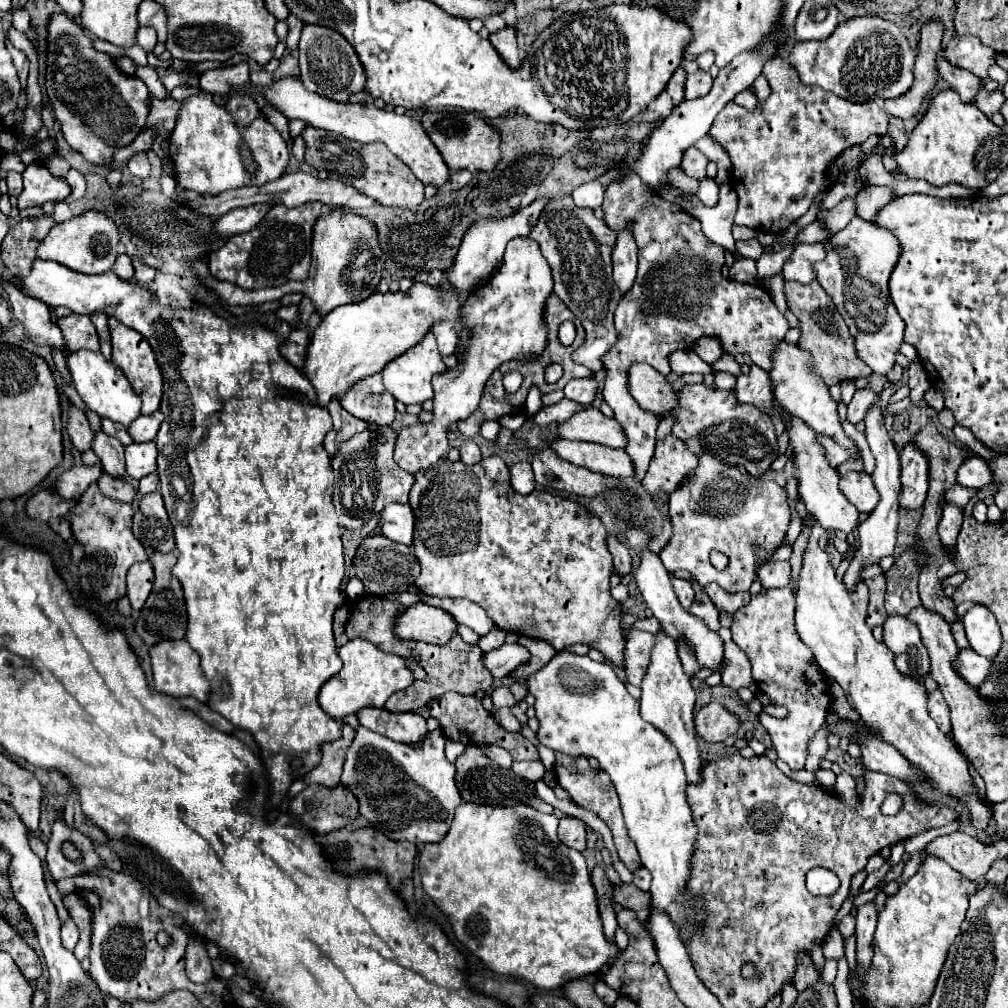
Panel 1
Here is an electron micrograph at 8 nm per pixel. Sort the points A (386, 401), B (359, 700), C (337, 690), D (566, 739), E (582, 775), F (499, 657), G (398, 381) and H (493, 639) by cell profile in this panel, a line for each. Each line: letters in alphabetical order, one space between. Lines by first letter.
A
B C
D
E
F
G
H

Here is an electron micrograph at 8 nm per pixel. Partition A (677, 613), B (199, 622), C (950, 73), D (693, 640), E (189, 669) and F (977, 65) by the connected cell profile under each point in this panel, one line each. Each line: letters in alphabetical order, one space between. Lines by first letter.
A D
B
C
E
F

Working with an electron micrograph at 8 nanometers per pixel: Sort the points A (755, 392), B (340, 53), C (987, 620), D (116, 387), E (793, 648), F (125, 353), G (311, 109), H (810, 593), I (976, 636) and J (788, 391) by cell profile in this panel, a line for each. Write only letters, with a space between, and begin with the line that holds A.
A
B
C I
D
E
F
G
H
J

